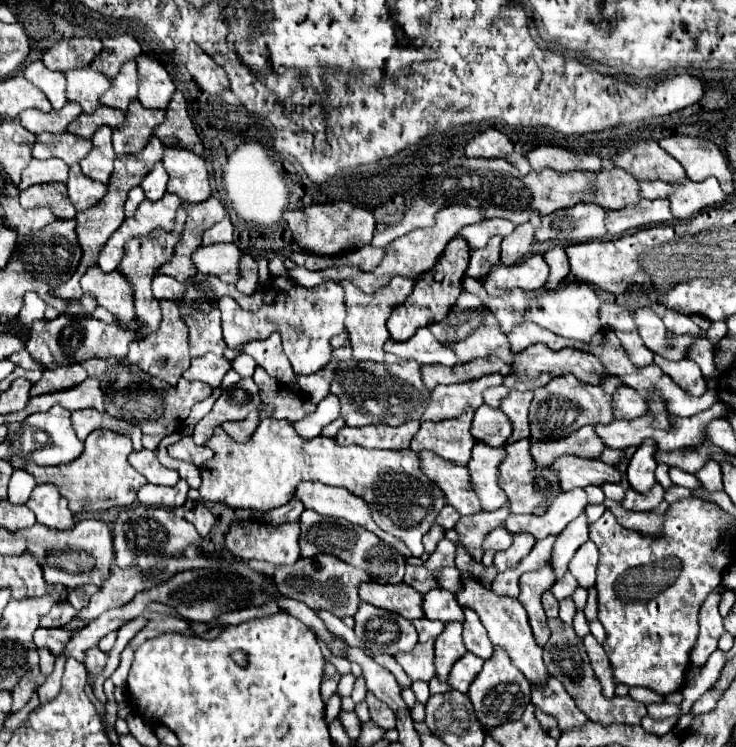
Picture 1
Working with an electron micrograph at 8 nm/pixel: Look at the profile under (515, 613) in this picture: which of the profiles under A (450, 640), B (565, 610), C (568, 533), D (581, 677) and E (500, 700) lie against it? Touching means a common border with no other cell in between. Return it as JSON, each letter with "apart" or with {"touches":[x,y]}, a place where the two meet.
{"A":"apart","B":"apart","C":"apart","D":{"touches":[543,659]},"E":{"touches":[512,663]}}

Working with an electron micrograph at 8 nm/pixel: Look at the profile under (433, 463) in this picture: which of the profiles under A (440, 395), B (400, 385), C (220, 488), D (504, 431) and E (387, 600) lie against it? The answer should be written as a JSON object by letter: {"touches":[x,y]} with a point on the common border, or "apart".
{"A":"apart","B":"apart","C":{"touches":[430,479]},"D":"apart","E":"apart"}

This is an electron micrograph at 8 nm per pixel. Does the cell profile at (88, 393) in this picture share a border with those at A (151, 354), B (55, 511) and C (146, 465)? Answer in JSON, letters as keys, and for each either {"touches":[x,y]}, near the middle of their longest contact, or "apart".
{"A":"apart","B":"apart","C":"apart"}

